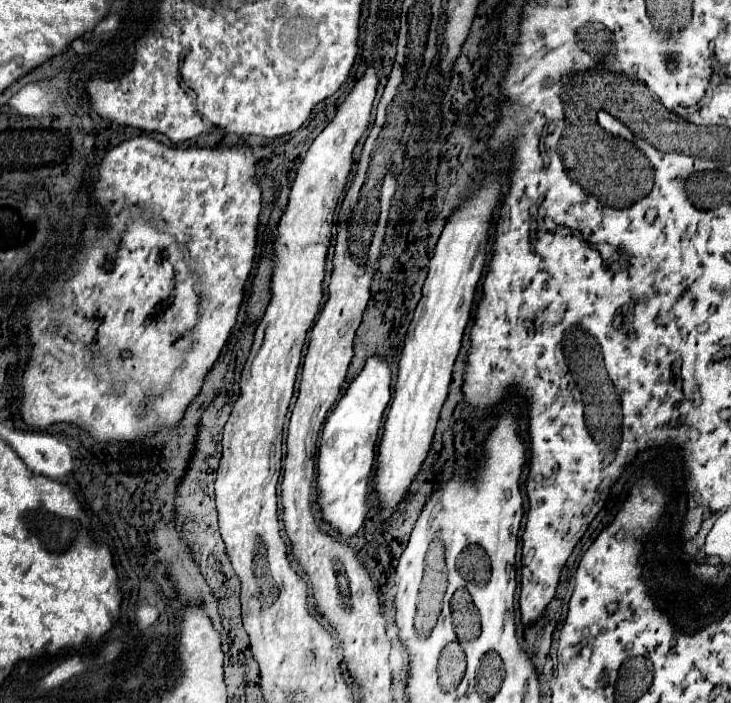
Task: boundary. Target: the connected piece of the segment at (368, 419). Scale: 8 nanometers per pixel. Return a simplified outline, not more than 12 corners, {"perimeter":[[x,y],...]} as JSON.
{"perimeter":[[370,356],[326,420],[318,504],[344,536],[368,516],[392,390]]}

